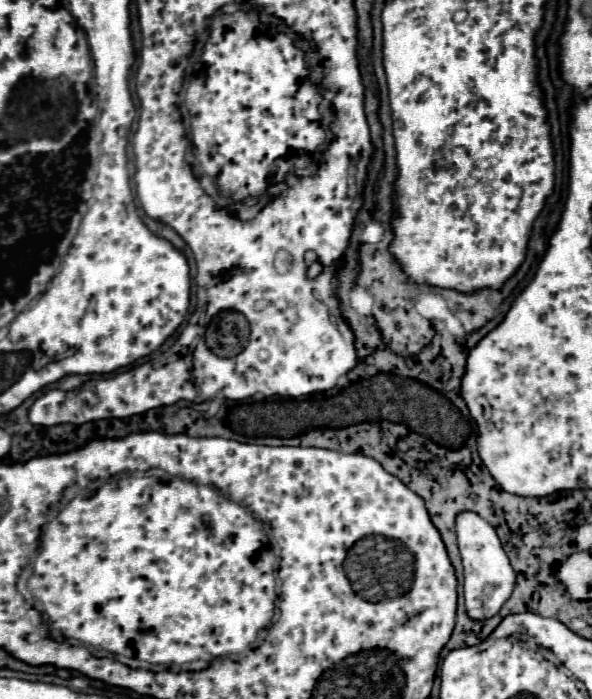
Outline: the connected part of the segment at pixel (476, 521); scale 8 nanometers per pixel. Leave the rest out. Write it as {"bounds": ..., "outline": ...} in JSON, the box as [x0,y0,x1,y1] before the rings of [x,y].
{"bounds":[456,512,516,620],"outline":[[[462,512],[456,518],[456,536],[458,550],[464,566],[464,600],[466,612],[472,620],[486,620],[498,614],[504,602],[510,598],[516,582],[516,574],[510,566],[510,560],[494,532],[494,528],[474,512]]]}

